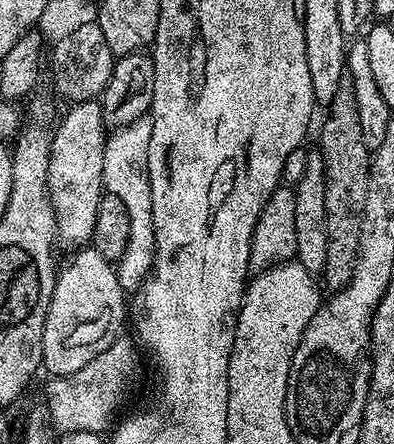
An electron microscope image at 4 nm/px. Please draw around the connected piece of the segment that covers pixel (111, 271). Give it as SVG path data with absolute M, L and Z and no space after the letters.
M82 246L72 253L73 256L65 265L60 265L57 273L57 281L53 287L53 293L51 294L51 302L47 306L47 318L45 319L45 325L43 326L43 342L41 343L41 362L44 371L49 371L50 377L66 376L67 374L75 374L75 370L83 370L83 366L87 366L87 362L91 362L91 358L95 358L99 354L103 354L103 350L107 350L112 346L117 332L121 328L121 319L126 319L127 316L127 292L122 288L119 278L117 277L116 267L107 258L103 258L103 254L99 254L99 250L92 246Z

